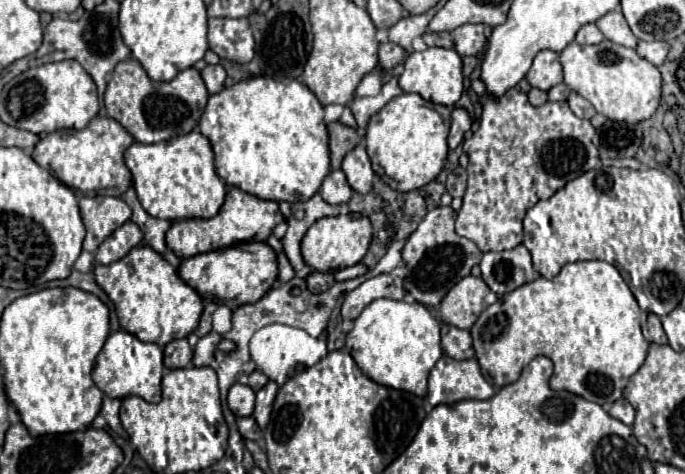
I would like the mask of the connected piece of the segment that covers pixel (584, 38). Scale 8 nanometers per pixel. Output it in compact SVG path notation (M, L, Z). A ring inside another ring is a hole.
M585 24L575 36L577 44L599 44L601 40L603 40L603 36L595 24Z

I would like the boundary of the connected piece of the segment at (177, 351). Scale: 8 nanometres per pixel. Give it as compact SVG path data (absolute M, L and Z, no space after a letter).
M185 338L169 342L165 346L163 354L165 354L163 364L167 368L187 368L187 366L191 366L191 360L193 360L193 348L189 346L189 342Z

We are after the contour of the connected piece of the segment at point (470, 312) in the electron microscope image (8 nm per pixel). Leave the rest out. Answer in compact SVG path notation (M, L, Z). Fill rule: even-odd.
M465 276L443 296L437 312L445 324L469 330L477 316L493 302L497 302L497 296L481 278Z

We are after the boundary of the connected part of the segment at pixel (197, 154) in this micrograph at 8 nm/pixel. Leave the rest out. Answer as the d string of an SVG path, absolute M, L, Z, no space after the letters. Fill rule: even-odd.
M199 130L157 144L133 142L125 152L125 164L131 170L139 202L151 216L163 220L209 220L223 204L225 184L215 174L211 144Z

